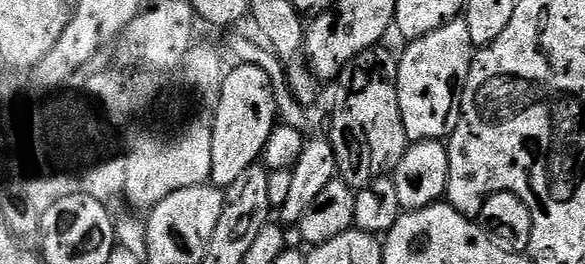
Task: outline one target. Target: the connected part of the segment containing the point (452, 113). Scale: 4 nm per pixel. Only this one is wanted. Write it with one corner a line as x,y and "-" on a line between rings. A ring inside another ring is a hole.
456,17
407,46
410,47
398,58
398,99
407,139
411,143
449,139
462,111
462,89
466,87
470,61
476,53
466,19

